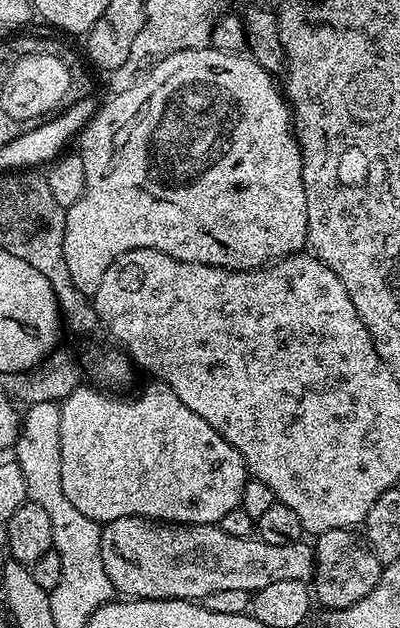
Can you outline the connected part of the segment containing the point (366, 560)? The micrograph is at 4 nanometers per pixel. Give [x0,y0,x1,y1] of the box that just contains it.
[314,530,382,611]

